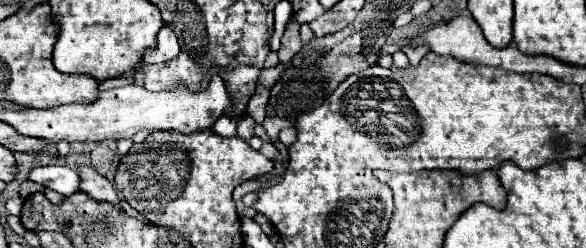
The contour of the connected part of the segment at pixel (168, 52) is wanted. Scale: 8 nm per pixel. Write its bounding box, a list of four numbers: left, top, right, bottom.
[143,27,181,63]

